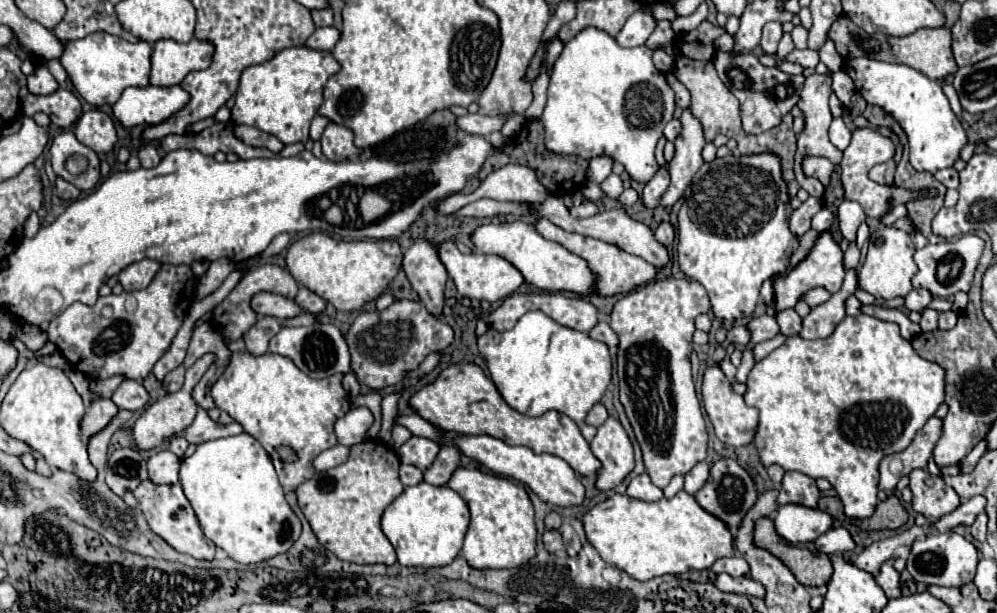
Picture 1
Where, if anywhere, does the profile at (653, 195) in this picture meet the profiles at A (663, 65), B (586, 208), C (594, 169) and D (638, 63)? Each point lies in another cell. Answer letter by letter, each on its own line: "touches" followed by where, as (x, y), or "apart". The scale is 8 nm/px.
A: apart
B: apart
C: apart
D: touches (652, 176)

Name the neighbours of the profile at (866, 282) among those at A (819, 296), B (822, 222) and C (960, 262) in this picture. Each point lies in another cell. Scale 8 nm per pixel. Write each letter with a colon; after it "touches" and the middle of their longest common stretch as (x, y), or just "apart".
A: apart
B: apart
C: touches (917, 268)

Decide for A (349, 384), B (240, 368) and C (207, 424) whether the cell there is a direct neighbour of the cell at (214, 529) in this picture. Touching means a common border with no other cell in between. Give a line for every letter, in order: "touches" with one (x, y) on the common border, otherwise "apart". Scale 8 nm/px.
A: apart
B: touches (258, 441)
C: touches (220, 438)

